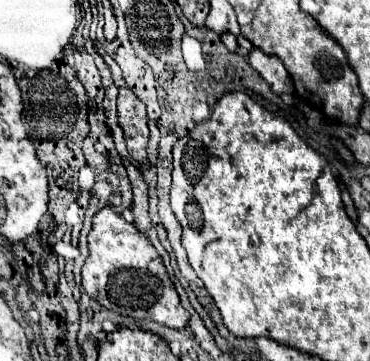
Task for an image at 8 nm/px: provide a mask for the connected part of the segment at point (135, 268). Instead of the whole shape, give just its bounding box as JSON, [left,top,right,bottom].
[82,208,188,330]

